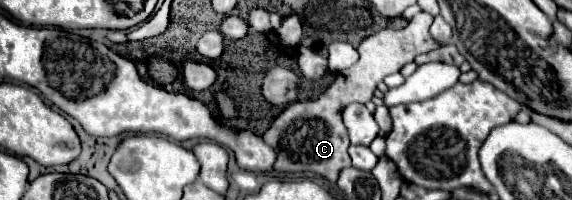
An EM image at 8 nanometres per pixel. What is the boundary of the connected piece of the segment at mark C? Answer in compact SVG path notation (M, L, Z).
M433 17L418 19L412 18L408 26L401 30L384 28L376 34L372 34L358 46L360 60L350 66L344 72L338 72L332 86L328 86L320 98L306 100L306 102L294 102L284 112L280 112L272 126L264 132L264 142L276 150L276 162L274 170L278 172L314 172L330 182L338 180L340 170L350 166L348 156L348 132L346 126L334 126L334 122L340 122L344 106L352 102L366 104L370 102L376 84L382 82L388 74L400 72L400 68L408 62L412 62L418 54L430 52L440 48L440 44L430 36L430 26Z

